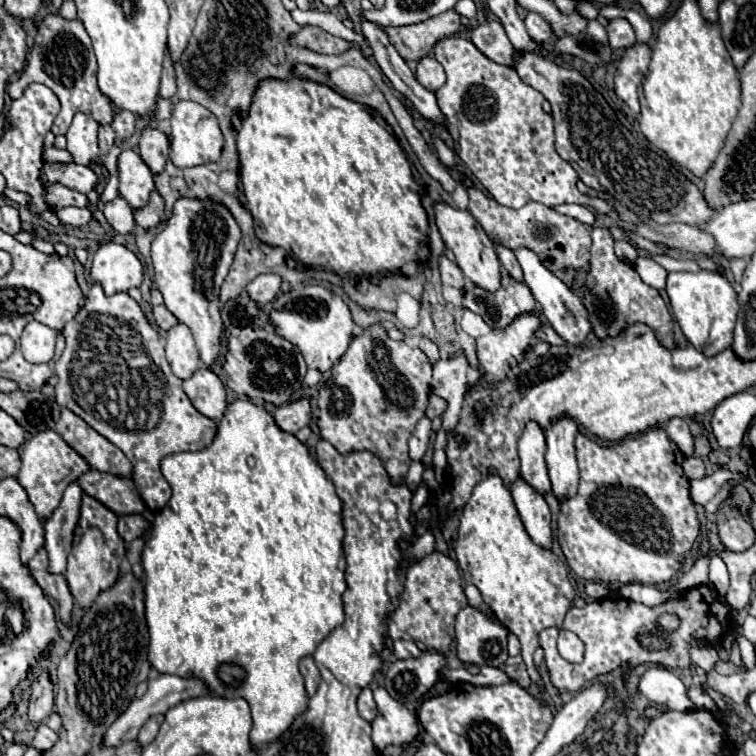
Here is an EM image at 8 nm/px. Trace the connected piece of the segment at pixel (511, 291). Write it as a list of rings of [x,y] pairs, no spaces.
[[[503,272],[501,288],[495,292],[469,284],[463,292],[463,306],[481,316],[491,328],[507,326],[517,314],[525,314],[525,310],[537,310],[531,290],[507,272]]]

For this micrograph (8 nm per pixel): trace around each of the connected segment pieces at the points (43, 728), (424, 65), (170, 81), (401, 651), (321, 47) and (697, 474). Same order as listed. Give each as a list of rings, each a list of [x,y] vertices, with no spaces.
[[[45,724],[37,726],[37,734],[33,738],[33,746],[37,750],[49,750],[59,740],[59,734],[51,730]]]
[[[425,56],[417,64],[415,78],[417,78],[417,82],[421,86],[425,86],[427,90],[435,92],[437,88],[441,88],[445,84],[445,70],[433,56]]]
[[[167,50],[165,60],[163,60],[163,74],[161,74],[161,90],[159,90],[159,94],[163,98],[175,96],[175,74],[173,74],[173,62],[171,62],[169,50]]]
[[[395,640],[393,642],[393,654],[395,654],[395,658],[411,658],[411,656],[419,654],[419,648],[413,642]]]
[[[305,26],[301,28],[293,38],[291,38],[293,44],[297,46],[305,46],[305,48],[311,48],[315,52],[321,52],[321,54],[339,54],[343,50],[347,50],[351,44],[337,38],[337,36],[331,36],[329,32],[321,30],[319,26]]]
[[[685,458],[683,470],[685,470],[685,476],[689,480],[701,479],[705,476],[705,466],[699,458]]]

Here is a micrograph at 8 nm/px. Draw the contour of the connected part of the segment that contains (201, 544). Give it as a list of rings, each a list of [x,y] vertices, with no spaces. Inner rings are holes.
[[[235,400],[227,406],[223,418],[219,420],[217,434],[205,450],[199,452],[179,452],[165,456],[161,460],[161,472],[169,482],[173,494],[167,506],[157,512],[151,536],[145,542],[141,564],[145,570],[145,614],[149,622],[149,660],[153,668],[165,674],[177,674],[183,678],[197,676],[203,678],[215,696],[223,698],[245,698],[253,714],[251,742],[255,748],[261,748],[265,742],[273,742],[289,728],[289,722],[307,708],[307,692],[303,686],[303,676],[297,668],[303,656],[315,652],[315,648],[343,624],[343,592],[347,590],[345,582],[345,554],[343,554],[343,502],[335,492],[335,484],[327,478],[319,462],[309,454],[309,448],[297,440],[297,436],[281,430],[275,424],[275,418],[267,412],[265,406],[253,404],[251,400]]]

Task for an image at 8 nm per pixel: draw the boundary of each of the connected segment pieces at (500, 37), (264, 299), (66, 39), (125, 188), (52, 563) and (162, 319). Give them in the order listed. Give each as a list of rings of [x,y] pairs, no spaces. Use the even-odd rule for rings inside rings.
[[[489,20],[481,26],[477,26],[471,34],[471,42],[493,62],[513,66],[513,44],[509,42],[501,22]]]
[[[261,274],[247,286],[247,294],[261,306],[273,302],[279,292],[281,292],[281,276],[277,274]]]
[[[47,14],[37,28],[35,44],[29,52],[29,60],[27,60],[25,68],[29,68],[29,70],[23,70],[19,80],[9,84],[9,96],[19,98],[23,94],[25,86],[29,86],[31,82],[41,82],[41,84],[49,86],[61,100],[61,112],[53,122],[55,136],[67,132],[67,126],[71,124],[71,118],[77,112],[89,114],[99,124],[111,124],[111,120],[113,120],[111,100],[105,94],[101,94],[101,90],[97,86],[97,60],[93,54],[91,38],[89,38],[85,26],[77,18],[65,20],[59,14]]]
[[[123,150],[117,158],[119,172],[119,194],[129,202],[131,208],[141,208],[149,202],[153,186],[153,172],[143,158],[133,150]]]
[[[69,484],[59,508],[45,520],[45,550],[49,554],[49,570],[63,574],[67,566],[67,554],[71,552],[75,528],[81,508],[81,486]]]
[[[159,304],[159,306],[153,306],[153,316],[155,316],[155,322],[157,322],[157,326],[165,332],[165,330],[169,330],[171,326],[175,326],[177,324],[177,318],[163,306],[163,304]]]

